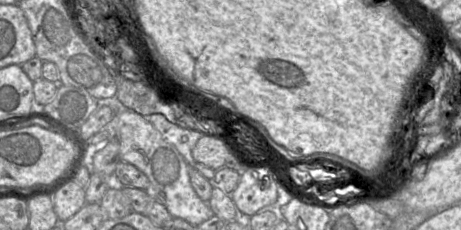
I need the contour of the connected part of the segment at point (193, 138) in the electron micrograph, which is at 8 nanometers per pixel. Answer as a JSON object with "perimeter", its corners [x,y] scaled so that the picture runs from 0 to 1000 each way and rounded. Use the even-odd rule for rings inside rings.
{"perimeter":[[[351,496],[315,504],[317,517],[351,583],[358,609],[375,626],[403,704],[430,739],[445,774],[460,787],[469,739],[421,696],[416,652],[445,583],[434,570],[399,557],[369,530]]]}

